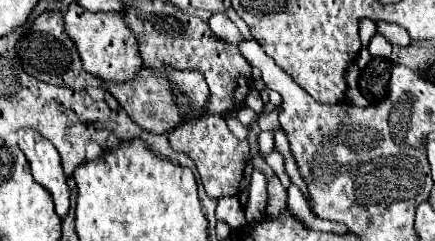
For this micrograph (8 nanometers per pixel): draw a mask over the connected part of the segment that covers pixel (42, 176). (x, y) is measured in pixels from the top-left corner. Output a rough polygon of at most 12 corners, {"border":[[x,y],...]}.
{"border":[[18,130],[32,176],[68,214],[70,190],[60,154],[36,130]]}

